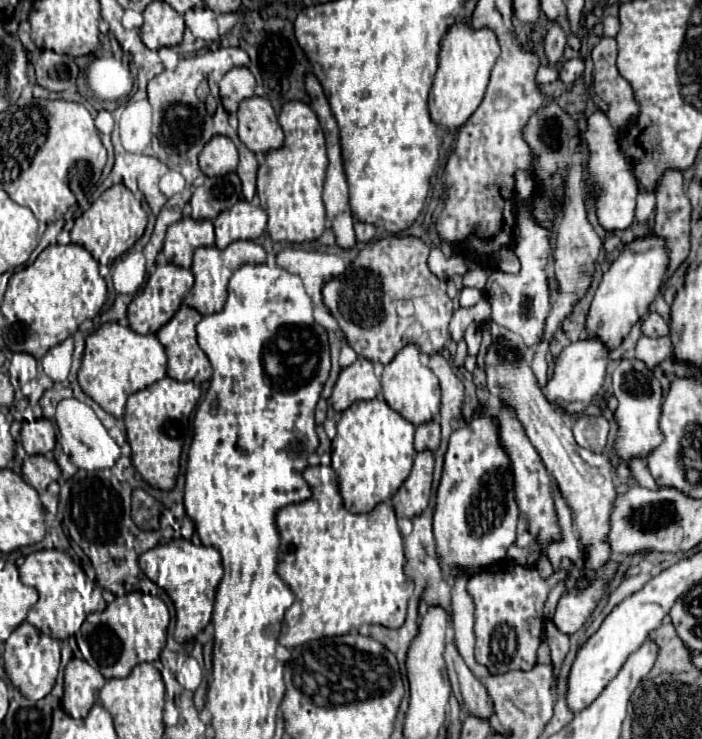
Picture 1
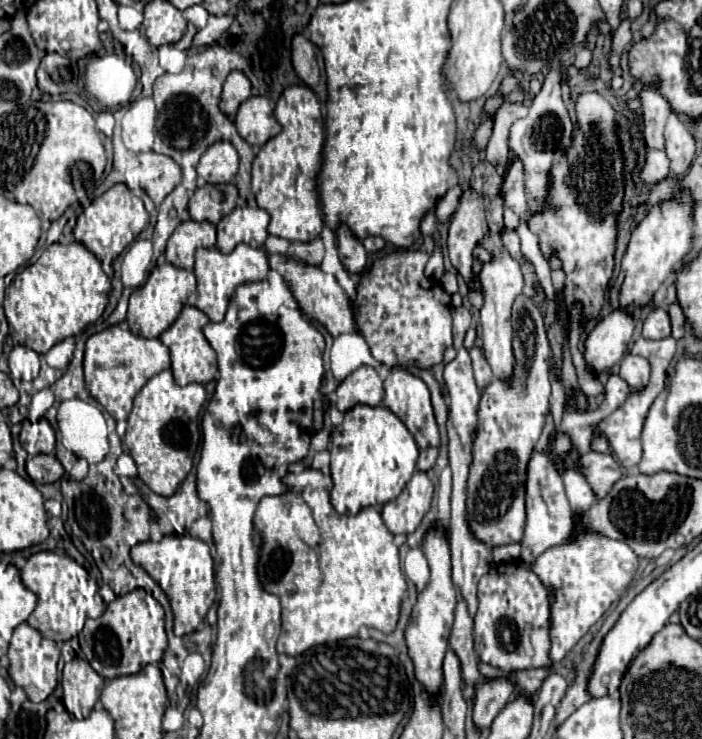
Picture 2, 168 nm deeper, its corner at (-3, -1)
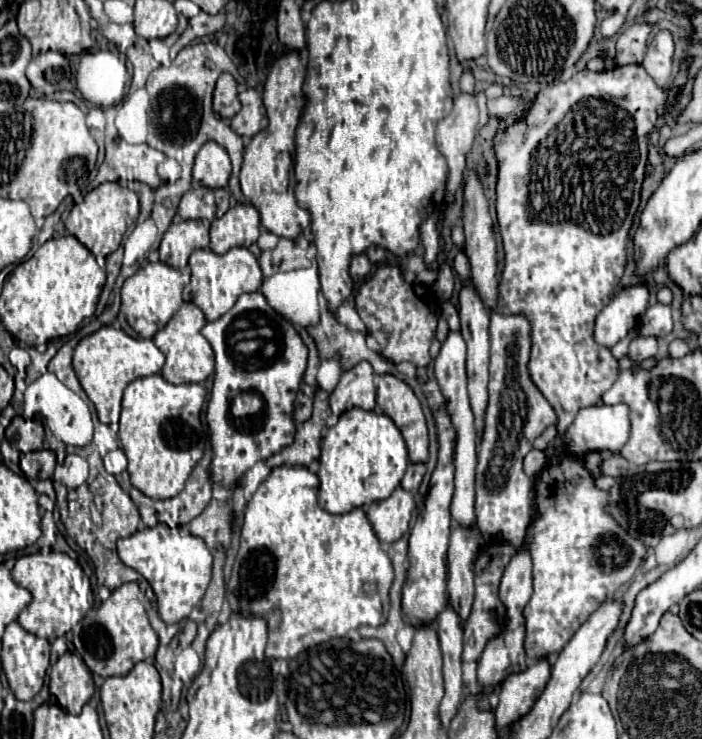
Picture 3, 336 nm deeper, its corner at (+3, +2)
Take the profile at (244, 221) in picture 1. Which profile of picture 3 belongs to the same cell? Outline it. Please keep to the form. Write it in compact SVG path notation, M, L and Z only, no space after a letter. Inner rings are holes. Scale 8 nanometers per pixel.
M250 203L236 205L224 217L212 221L210 249L226 253L232 247L250 247L260 235L260 215Z

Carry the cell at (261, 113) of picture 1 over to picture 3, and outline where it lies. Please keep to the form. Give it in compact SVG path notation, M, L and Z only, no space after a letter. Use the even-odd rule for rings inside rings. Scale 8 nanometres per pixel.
M246 89L240 93L240 103L242 109L234 115L230 127L242 137L254 137L258 131L262 131L268 125L262 97L254 89Z

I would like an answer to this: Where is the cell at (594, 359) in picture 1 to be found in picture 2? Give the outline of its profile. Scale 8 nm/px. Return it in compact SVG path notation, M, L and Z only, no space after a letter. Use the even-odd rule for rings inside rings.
M614 310L600 318L584 342L586 366L598 376L610 372L612 366L624 358L632 330L634 318L624 310Z

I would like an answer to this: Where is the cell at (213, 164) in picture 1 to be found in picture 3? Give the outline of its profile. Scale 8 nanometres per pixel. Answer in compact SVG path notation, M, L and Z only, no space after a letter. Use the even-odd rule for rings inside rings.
M214 141L206 143L194 161L192 179L202 187L226 187L230 179L230 159L228 153Z

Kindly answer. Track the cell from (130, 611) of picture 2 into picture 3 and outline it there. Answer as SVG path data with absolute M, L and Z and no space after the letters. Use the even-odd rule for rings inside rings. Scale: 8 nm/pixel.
M124 583L122 587L112 591L112 595L98 607L96 613L88 613L82 619L82 659L94 675L126 675L138 661L154 657L158 647L158 635L148 623L146 602L145 593L139 585Z

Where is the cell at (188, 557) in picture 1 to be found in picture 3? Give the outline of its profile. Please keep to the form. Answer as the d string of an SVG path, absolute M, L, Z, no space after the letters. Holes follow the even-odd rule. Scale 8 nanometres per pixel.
M162 523L118 539L118 555L122 563L136 569L150 583L164 623L178 623L186 619L202 601L212 577L212 557L206 543L194 535L182 535L178 529L170 529Z

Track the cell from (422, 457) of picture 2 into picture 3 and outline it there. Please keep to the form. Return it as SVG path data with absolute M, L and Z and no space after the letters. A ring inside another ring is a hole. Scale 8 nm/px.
M410 463L408 469L406 469L406 475L404 475L402 483L400 483L400 487L406 489L406 491L412 491L412 493L418 491L418 485L420 485L424 473L426 473L426 465L424 463L418 463L418 465Z

